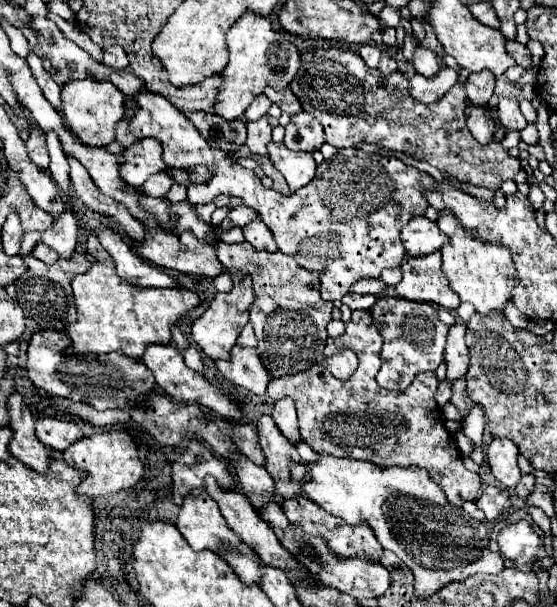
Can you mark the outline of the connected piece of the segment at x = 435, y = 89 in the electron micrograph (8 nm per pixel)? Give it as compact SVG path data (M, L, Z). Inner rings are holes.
M441 69L433 79L423 77L423 103L439 101L457 81L459 73L455 69Z

